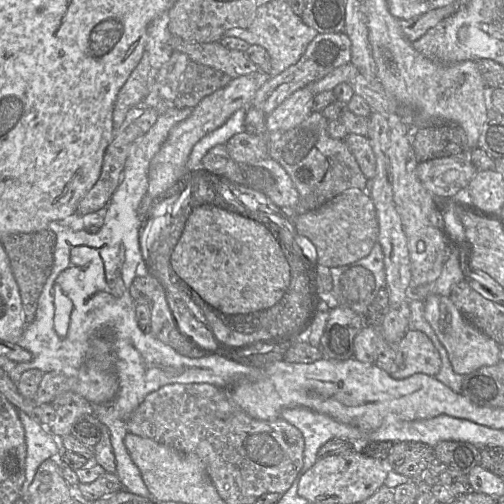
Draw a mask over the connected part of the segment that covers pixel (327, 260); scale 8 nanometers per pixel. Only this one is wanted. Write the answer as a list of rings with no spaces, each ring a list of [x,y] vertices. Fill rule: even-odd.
[[[357,188],[347,189],[316,210],[295,216],[298,234],[308,238],[316,248],[318,264],[333,268],[366,257],[377,242],[379,225],[371,197]]]

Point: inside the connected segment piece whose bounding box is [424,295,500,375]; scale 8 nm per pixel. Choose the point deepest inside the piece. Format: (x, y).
(468, 348)

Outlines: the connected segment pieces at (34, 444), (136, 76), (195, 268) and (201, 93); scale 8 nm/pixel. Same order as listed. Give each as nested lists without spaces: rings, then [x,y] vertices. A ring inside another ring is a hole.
[[[18,411],[18,415],[24,427],[27,446],[25,481],[21,489],[21,498],[27,503],[27,491],[38,467],[49,458],[58,458],[59,449],[53,440],[52,433],[44,425],[24,411]]]
[[[145,50],[143,56],[120,89],[113,110],[114,136],[124,123],[127,112],[137,106],[144,106],[144,101],[152,93],[155,82],[155,68],[149,61],[149,53]]]
[[[213,205],[195,207],[171,255],[176,274],[207,303],[226,315],[249,314],[276,305],[289,288],[291,269],[285,253],[261,223]]]
[[[190,61],[181,78],[174,107],[194,109],[202,99],[225,87],[231,80],[219,70]]]

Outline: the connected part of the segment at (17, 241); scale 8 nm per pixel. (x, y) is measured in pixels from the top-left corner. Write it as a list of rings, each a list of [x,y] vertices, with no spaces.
[[[47,227],[31,233],[9,235],[4,237],[1,243],[8,255],[19,288],[25,322],[31,323],[35,318],[38,299],[54,266],[57,235]]]

